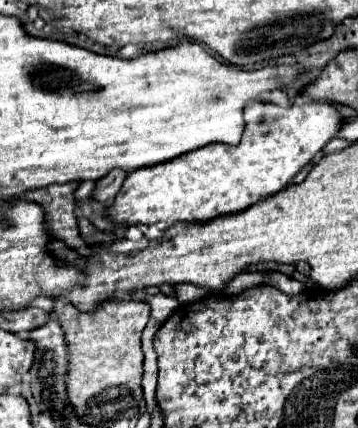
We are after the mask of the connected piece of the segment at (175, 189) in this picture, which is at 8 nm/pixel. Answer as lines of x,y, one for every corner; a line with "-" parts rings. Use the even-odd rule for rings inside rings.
311,101
311,103
303,103
303,105
293,105
289,109
285,107
279,107
279,105
273,105
273,103
267,103
267,105
247,105
247,113
245,113
245,121
247,121
247,129
243,131
243,137
241,137
241,143
237,147
233,145
207,145
207,149
195,149
195,153
185,153
183,157
177,157
175,161
167,161
167,165
155,165
155,169
135,169
135,173
129,173
121,191
117,193
117,197
113,199
111,205
105,207
105,217
109,217
111,221
115,223
121,223
121,225
151,225
151,223
157,223
157,221
163,221
165,225
175,225
175,223
207,223
207,221
213,221
217,217
225,217
225,215
233,215
233,213
241,213
245,209
249,209
251,205
255,205
257,201
263,201
279,191
285,189
285,185
315,157
315,153
319,153
339,131
339,125
341,125
341,117
335,109
335,105
329,105
329,103
321,103
321,101

